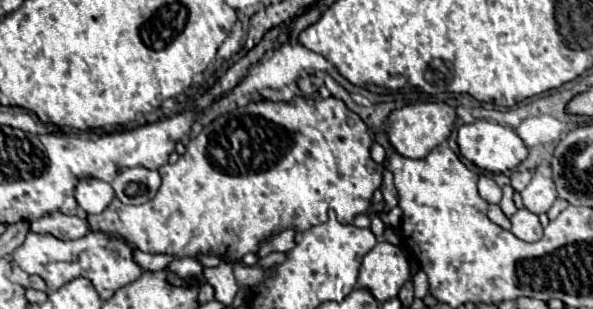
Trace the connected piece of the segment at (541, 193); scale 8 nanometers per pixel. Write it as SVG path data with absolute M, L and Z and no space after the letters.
M534 173L530 185L522 191L522 203L528 211L540 215L550 209L550 205L556 199L556 187L552 179L542 177L540 173Z

